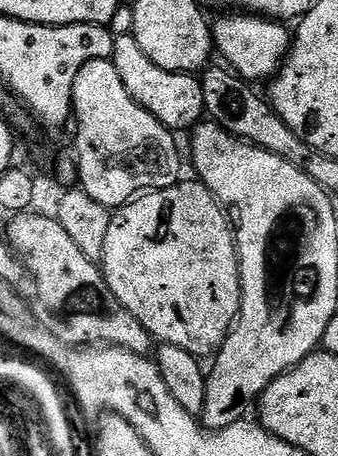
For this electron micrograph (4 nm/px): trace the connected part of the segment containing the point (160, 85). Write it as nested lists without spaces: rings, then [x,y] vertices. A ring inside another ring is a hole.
[[[133,33],[120,34],[114,39],[114,57],[112,59],[124,88],[128,88],[128,96],[137,104],[139,111],[151,114],[167,126],[171,132],[178,130],[193,131],[206,114],[204,104],[204,88],[201,77],[180,72],[168,72],[160,68],[160,64],[152,64],[148,55],[136,44]]]

